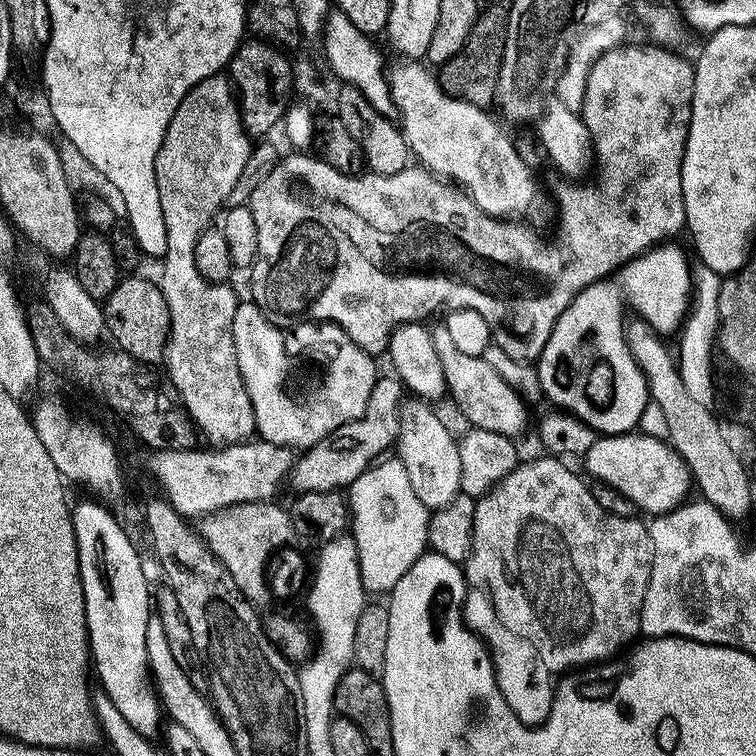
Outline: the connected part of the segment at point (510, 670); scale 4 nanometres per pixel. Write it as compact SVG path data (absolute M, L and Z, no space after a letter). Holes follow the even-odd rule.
M549 454L541 455L541 457L541 460L532 460L529 464L517 463L514 471L508 474L502 482L495 484L485 496L476 500L474 530L472 531L472 552L465 560L462 570L465 585L467 586L462 609L465 627L475 632L484 641L491 653L492 662L495 666L496 685L499 687L503 697L506 698L507 705L510 706L515 716L522 723L532 727L544 724L546 718L549 717L550 710L553 708L555 683L546 663L552 668L557 668L560 674L569 671L568 664L573 664L571 667L576 670L583 669L585 666L596 666L601 662L611 661L619 653L616 652L619 648L625 647L624 649L627 649L641 635L640 615L642 614L642 606L644 605L646 590L652 573L652 543L648 533L648 524L645 521L640 521L640 518L612 516L609 512L604 512L602 506L598 506L598 502L592 496L592 488L589 485L584 485L564 465L565 461L563 459ZM526 620L530 624L536 620L536 630L538 632L536 647L528 637L521 634L526 628Z

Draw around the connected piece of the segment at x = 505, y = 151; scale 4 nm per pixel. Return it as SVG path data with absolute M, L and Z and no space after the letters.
M400 62L396 69L391 69L388 76L388 87L392 94L395 111L400 112L399 127L404 133L409 153L416 156L421 165L434 176L439 176L467 192L468 196L488 216L503 218L513 222L528 218L531 212L536 212L543 206L540 197L540 184L536 181L537 173L532 171L518 156L513 144L513 137L507 136L487 115L485 109L476 104L470 104L459 96L446 94L440 88L439 79L427 72L429 69L420 62Z

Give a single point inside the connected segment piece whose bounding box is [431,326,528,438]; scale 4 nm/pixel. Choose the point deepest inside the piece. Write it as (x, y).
(488, 402)

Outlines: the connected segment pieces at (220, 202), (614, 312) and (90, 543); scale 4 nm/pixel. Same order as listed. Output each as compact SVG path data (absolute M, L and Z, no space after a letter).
M217 74L199 80L182 98L178 110L174 110L174 118L170 118L170 126L166 126L164 141L154 166L158 202L162 202L162 218L166 218L166 254L162 258L164 269L158 275L158 283L166 298L172 323L162 364L168 367L168 376L176 387L175 395L182 401L192 424L212 446L229 446L247 441L256 432L256 419L234 350L234 314L238 297L232 286L212 284L196 269L196 243L215 221L212 219L216 211L218 216L225 207L229 194L234 190L234 182L242 178L242 166L246 166L253 147L253 141L244 131L244 121L240 119L236 89L227 75Z
M665 242L657 247L649 248L648 251L641 254L641 256L635 256L629 264L625 264L623 268L619 269L615 273L614 278L605 278L597 280L595 284L591 284L589 288L583 288L576 297L570 302L570 306L566 306L566 310L562 310L562 314L558 318L558 322L554 326L554 330L550 334L550 338L546 342L546 346L542 350L540 359L538 361L538 367L536 368L537 376L540 379L541 390L543 392L543 399L552 403L550 405L555 406L557 409L563 410L571 416L575 416L581 420L586 426L593 429L597 434L603 434L605 436L622 436L631 433L633 429L639 425L640 419L648 410L648 404L650 397L648 394L648 379L642 374L642 370L638 366L638 362L632 356L632 351L628 345L628 338L626 335L626 319L624 320L624 300L637 312L639 319L643 323L648 324L658 334L665 334L664 332L672 332L681 327L685 321L685 317L689 313L690 301L693 299L693 282L692 271L690 263L684 257L684 252L680 248L675 248L675 243Z
M92 500L72 508L72 525L78 546L88 647L94 676L100 679L104 687L101 688L103 695L118 706L118 714L122 714L122 718L126 718L138 734L152 738L162 728L162 705L152 673L148 671L146 654L146 626L150 619L148 580L144 577L140 556L128 537L128 528L103 503Z

